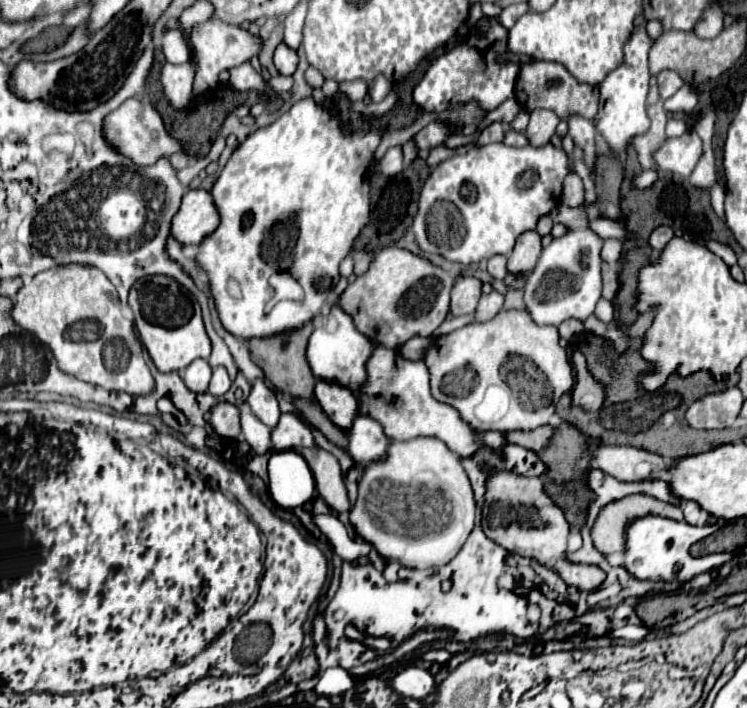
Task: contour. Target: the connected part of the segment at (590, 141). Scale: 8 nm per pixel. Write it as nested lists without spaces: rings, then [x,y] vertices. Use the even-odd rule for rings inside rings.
[[[579,114],[569,116],[565,122],[569,126],[569,134],[575,140],[575,146],[581,146],[585,150],[585,162],[591,168],[595,164],[595,158],[597,158],[597,152],[595,152],[595,126],[593,126],[593,122],[583,118],[583,116],[579,116]]]

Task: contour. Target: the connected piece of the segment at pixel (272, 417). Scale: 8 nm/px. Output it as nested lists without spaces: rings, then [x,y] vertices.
[[[257,378],[253,388],[251,388],[251,394],[247,398],[247,404],[251,406],[253,414],[263,422],[267,424],[269,428],[273,428],[277,422],[279,422],[279,404],[277,404],[277,396],[271,388],[267,388],[265,380],[263,378]]]

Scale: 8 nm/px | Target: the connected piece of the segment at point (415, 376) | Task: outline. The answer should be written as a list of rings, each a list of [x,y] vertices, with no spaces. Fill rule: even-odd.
[[[377,346],[371,356],[371,362],[367,364],[367,372],[367,386],[363,386],[363,390],[357,396],[359,412],[375,418],[391,440],[403,442],[417,436],[433,436],[443,440],[447,448],[455,452],[459,458],[471,458],[481,448],[489,448],[499,456],[503,454],[503,446],[507,444],[503,432],[475,430],[461,418],[461,414],[453,406],[435,402],[435,398],[429,392],[429,370],[425,362],[411,362],[401,358],[397,350]]]

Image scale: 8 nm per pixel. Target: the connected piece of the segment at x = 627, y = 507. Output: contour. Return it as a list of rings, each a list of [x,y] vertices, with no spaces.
[[[633,494],[619,502],[611,502],[611,506],[605,506],[591,530],[593,542],[601,554],[611,552],[625,552],[627,544],[627,528],[633,520],[657,514],[671,520],[683,520],[683,510],[679,506],[661,502],[651,496]]]

